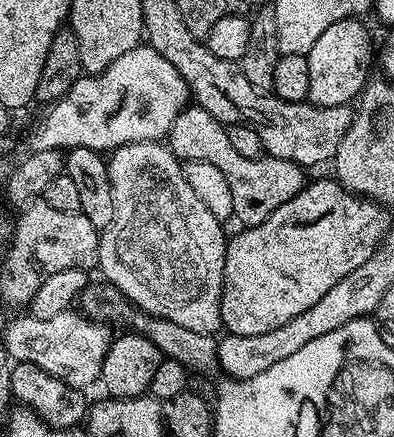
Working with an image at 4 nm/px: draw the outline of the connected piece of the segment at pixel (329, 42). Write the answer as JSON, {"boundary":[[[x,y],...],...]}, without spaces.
{"boundary":[[[348,17],[339,23],[331,23],[315,47],[307,54],[311,67],[308,100],[319,107],[339,107],[349,105],[360,98],[367,82],[370,80],[369,64],[375,61],[375,45],[369,38],[369,29],[364,20]]]}

